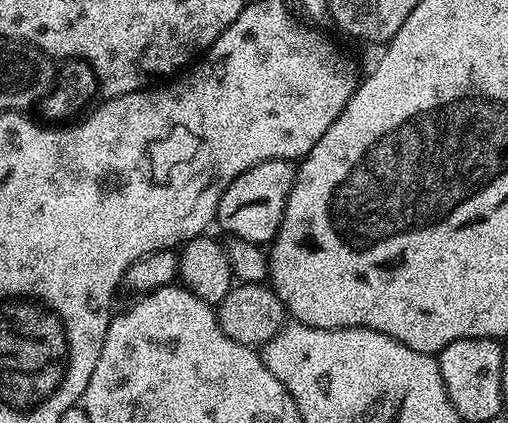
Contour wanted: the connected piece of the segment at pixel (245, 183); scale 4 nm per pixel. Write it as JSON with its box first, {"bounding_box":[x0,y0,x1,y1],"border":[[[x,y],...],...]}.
{"bounding_box":[215,160,297,246],"border":[[[267,160],[258,162],[258,166],[250,166],[250,170],[238,174],[238,178],[226,186],[218,202],[215,223],[220,224],[222,231],[229,232],[229,237],[261,246],[271,245],[296,181],[296,169],[297,165],[290,160]]]}

